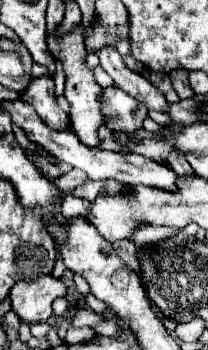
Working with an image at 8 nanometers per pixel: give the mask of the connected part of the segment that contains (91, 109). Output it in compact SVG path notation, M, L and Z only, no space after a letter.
M75 25L69 33L65 35L49 35L47 39L49 51L53 53L55 59L61 61L67 83L65 83L65 97L71 103L71 129L77 133L79 141L83 141L83 145L87 147L97 147L101 143L97 131L101 125L107 123L107 117L101 113L101 105L99 105L99 93L103 91L103 87L95 81L93 69L85 63L85 41L83 41L83 31L79 25Z

